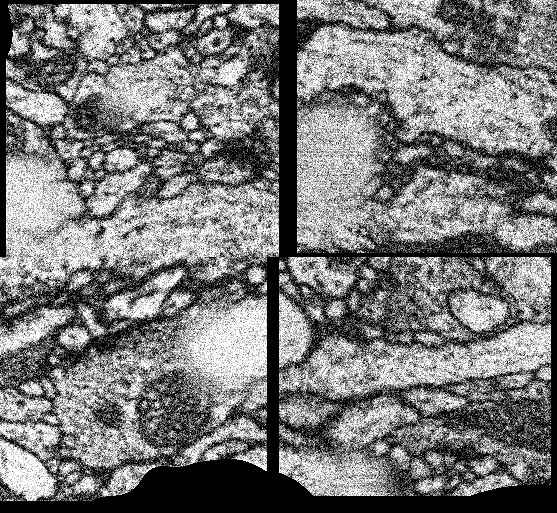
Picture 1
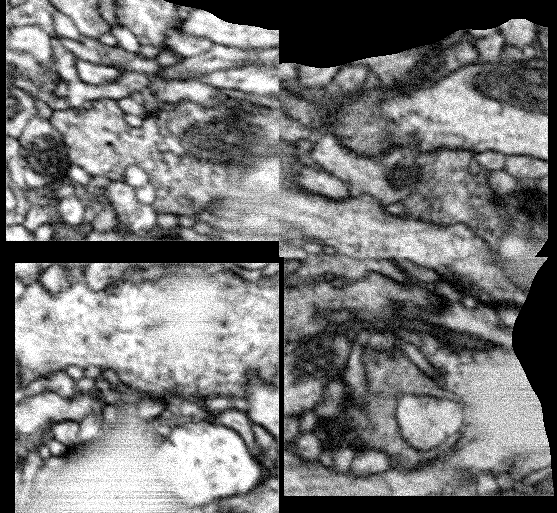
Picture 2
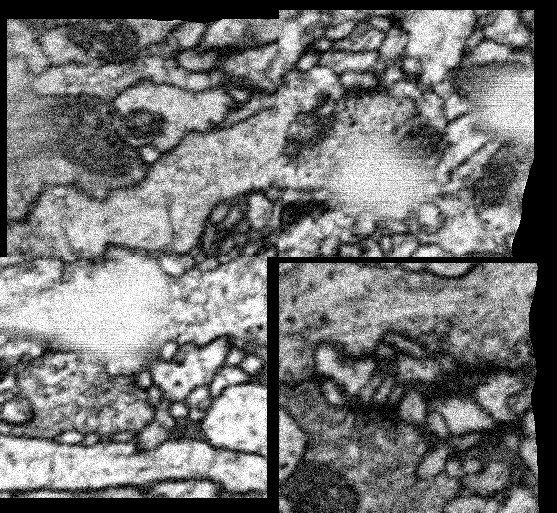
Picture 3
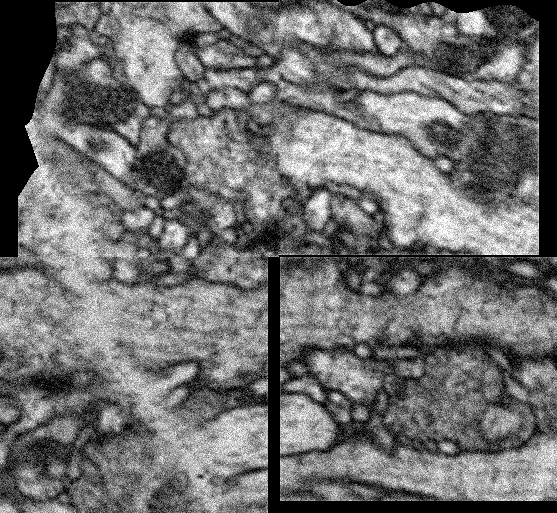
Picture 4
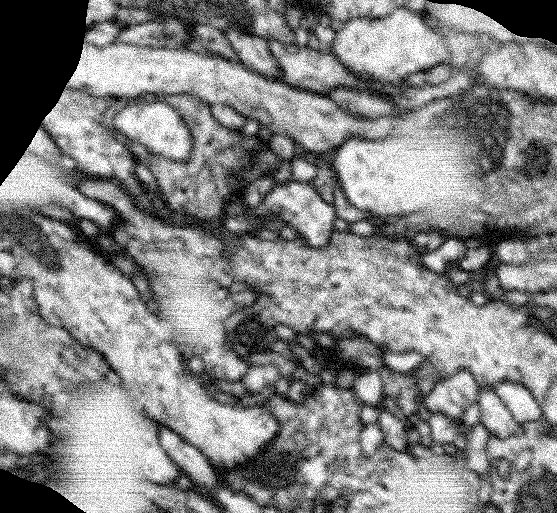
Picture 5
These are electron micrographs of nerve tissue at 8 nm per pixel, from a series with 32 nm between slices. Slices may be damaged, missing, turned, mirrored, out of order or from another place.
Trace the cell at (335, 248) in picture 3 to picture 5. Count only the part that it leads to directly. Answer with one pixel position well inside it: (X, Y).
(403, 390)

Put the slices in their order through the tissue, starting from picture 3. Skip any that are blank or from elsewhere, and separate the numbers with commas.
3, 4, 1, 5, 2

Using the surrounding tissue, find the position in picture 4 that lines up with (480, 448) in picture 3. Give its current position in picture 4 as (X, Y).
(47, 455)

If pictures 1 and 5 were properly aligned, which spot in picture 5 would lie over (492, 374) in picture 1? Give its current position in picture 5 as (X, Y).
(175, 52)

